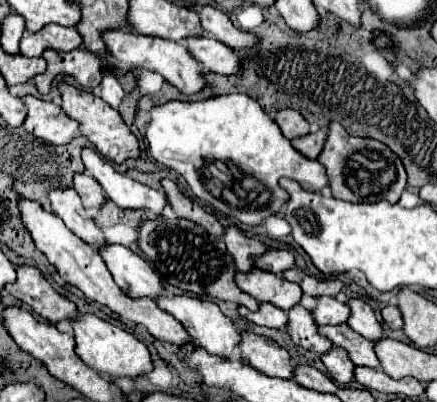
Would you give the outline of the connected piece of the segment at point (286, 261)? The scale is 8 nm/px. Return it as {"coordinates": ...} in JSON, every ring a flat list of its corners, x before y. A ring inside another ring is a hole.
{"coordinates":[[270,250,268,254,264,254,264,258,256,260,256,264,258,264,260,270,282,276,286,270,294,268,296,262,294,262,294,256,288,250]]}

